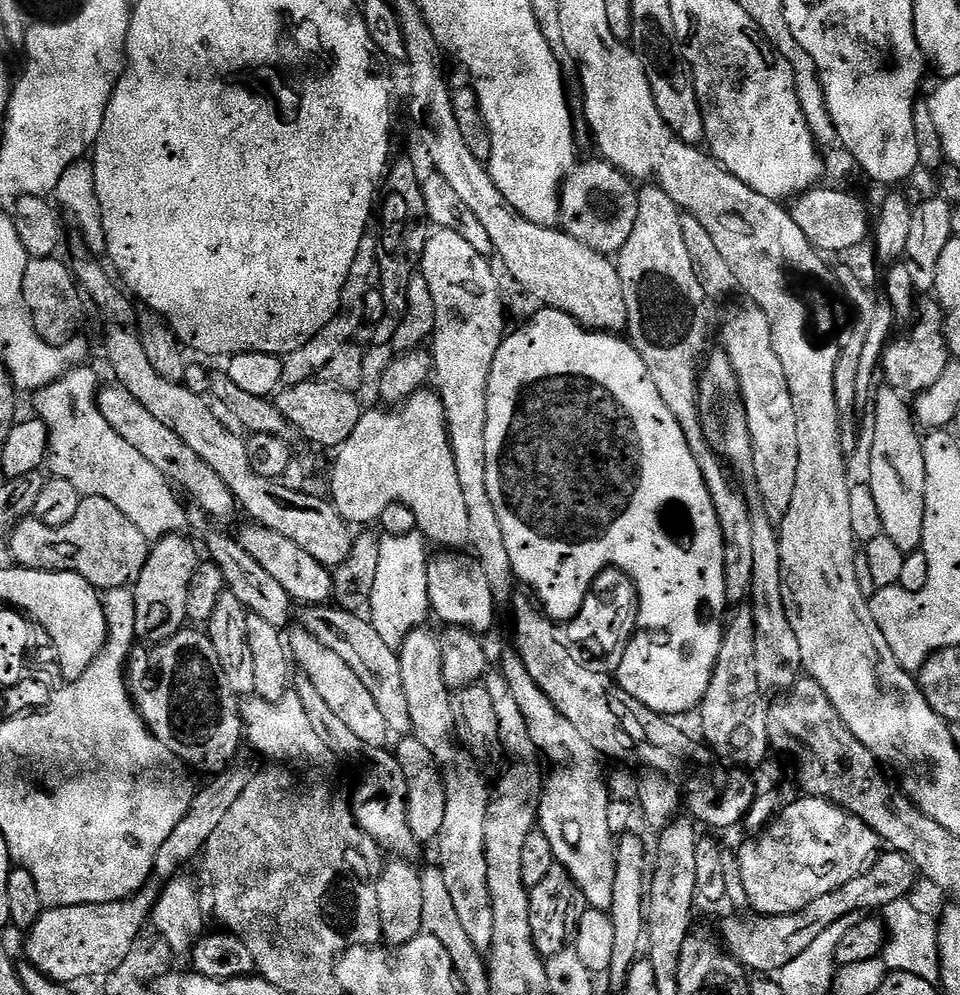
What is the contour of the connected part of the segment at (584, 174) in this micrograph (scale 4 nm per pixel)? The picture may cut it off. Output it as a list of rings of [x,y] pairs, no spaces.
[[[595,158],[577,163],[568,173],[568,179],[562,185],[562,207],[559,223],[563,231],[570,233],[578,242],[590,246],[594,250],[605,254],[619,253],[622,246],[626,246],[626,238],[634,230],[634,222],[638,222],[638,198],[640,197],[637,185],[625,176],[619,168],[609,164],[603,158]]]

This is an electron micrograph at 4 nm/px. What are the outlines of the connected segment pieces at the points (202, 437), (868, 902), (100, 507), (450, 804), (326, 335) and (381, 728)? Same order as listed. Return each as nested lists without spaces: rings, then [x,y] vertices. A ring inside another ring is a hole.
[[[83,247],[80,248],[73,250],[72,256],[76,261],[71,261],[70,268],[80,291],[90,304],[92,299],[93,306],[104,319],[104,352],[108,355],[108,364],[112,367],[113,374],[116,375],[115,383],[134,394],[134,398],[138,398],[138,402],[142,402],[142,406],[146,406],[146,410],[150,410],[150,414],[154,414],[158,422],[170,426],[170,430],[174,430],[174,434],[178,434],[178,438],[182,438],[182,442],[186,442],[186,446],[190,446],[190,450],[194,450],[194,454],[198,454],[198,458],[202,458],[206,466],[211,466],[218,473],[218,478],[222,478],[222,482],[230,486],[237,505],[251,517],[251,521],[290,538],[330,570],[346,562],[351,552],[354,532],[348,521],[340,517],[331,499],[323,495],[298,494],[298,490],[290,490],[279,479],[271,480],[258,474],[258,470],[254,470],[250,462],[245,437],[231,432],[216,417],[215,410],[207,404],[209,401],[205,397],[194,394],[194,390],[190,390],[182,382],[162,378],[162,374],[154,370],[150,357],[146,354],[146,346],[142,346],[137,324],[138,312],[137,309],[132,309],[133,301],[126,295],[123,287],[115,288],[112,285],[113,273],[96,261],[99,259],[90,258],[89,253]]]
[[[884,850],[881,851],[880,857],[874,862],[872,868],[867,868],[862,874],[850,878],[850,882],[838,886],[838,890],[830,890],[830,894],[822,894],[822,898],[810,902],[810,906],[806,906],[794,914],[778,914],[777,916],[748,914],[745,920],[740,917],[743,915],[732,914],[736,916],[728,916],[721,922],[718,936],[728,955],[733,956],[744,969],[751,970],[753,973],[756,971],[756,974],[779,974],[782,966],[786,966],[786,962],[794,962],[794,958],[798,958],[798,954],[802,954],[802,950],[809,948],[826,929],[834,926],[834,922],[838,922],[838,918],[846,918],[846,914],[854,914],[855,912],[861,914],[879,913],[891,902],[905,899],[917,881],[918,873],[912,860],[900,852]]]
[[[97,496],[83,497],[78,506],[78,512],[64,526],[46,526],[45,522],[35,518],[21,521],[12,530],[10,545],[12,556],[21,568],[33,568],[43,572],[76,572],[86,582],[90,582],[97,590],[109,588],[126,588],[135,585],[138,574],[146,566],[150,549],[150,537],[142,534],[134,522],[114,506],[114,502],[106,502],[106,498]]]
[[[427,627],[416,628],[398,649],[402,686],[410,706],[411,735],[422,742],[422,746],[426,746],[428,755],[442,769],[444,788],[448,792],[446,819],[442,821],[438,837],[438,866],[442,870],[442,878],[446,878],[450,898],[454,901],[458,919],[462,921],[470,942],[474,942],[479,952],[488,954],[494,942],[494,906],[490,902],[490,878],[487,877],[486,868],[486,822],[493,793],[490,784],[488,788],[484,781],[485,773],[457,741],[452,692],[446,678],[442,678],[440,638],[435,631],[428,631]]]
[[[369,234],[362,238],[362,246],[358,246],[358,254],[354,257],[354,263],[350,266],[350,274],[346,278],[346,286],[342,286],[342,298],[340,305],[336,307],[335,314],[322,326],[322,330],[306,346],[294,350],[289,356],[283,357],[284,378],[283,383],[291,386],[293,384],[304,384],[306,381],[319,377],[323,373],[326,362],[342,350],[342,346],[353,339],[352,336],[359,330],[360,324],[365,323],[364,307],[366,306],[366,296],[370,289],[366,282],[372,269],[377,266],[376,255],[380,249],[379,235]]]
[[[304,627],[294,628],[291,629],[292,637],[289,635],[286,643],[295,667],[308,676],[310,682],[314,682],[318,694],[322,694],[322,699],[333,708],[338,718],[342,718],[342,722],[346,722],[346,726],[350,726],[353,734],[358,734],[362,742],[370,742],[370,746],[385,747],[390,739],[386,721],[382,719],[382,713],[378,711],[378,705],[374,702],[370,690],[362,686],[358,674],[354,674],[354,670],[350,670],[350,666],[346,666],[346,662],[342,662],[342,658],[338,658],[334,650],[322,646],[322,642],[318,642],[318,638],[311,636]]]

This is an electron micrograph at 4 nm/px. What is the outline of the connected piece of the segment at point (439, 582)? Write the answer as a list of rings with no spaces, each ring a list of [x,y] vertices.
[[[440,550],[429,559],[426,570],[426,582],[430,594],[430,612],[433,617],[441,620],[441,625],[454,628],[465,628],[477,634],[485,634],[492,628],[496,620],[498,605],[494,594],[490,594],[490,582],[486,582],[486,573],[482,570],[480,563],[475,556],[464,550]]]

